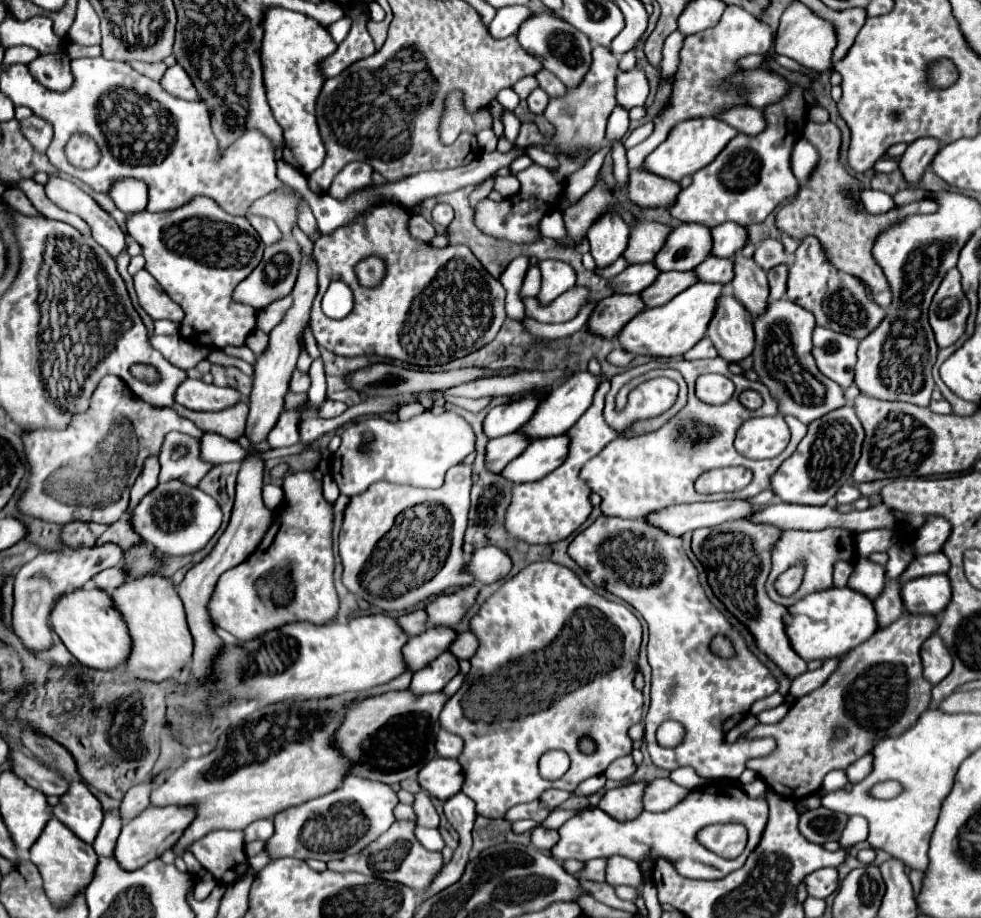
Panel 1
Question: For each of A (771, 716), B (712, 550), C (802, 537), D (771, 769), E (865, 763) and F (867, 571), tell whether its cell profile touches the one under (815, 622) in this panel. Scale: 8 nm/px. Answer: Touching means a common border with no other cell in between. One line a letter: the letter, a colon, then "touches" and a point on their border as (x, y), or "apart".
A: apart
B: touches (790, 640)
C: touches (810, 593)
D: touches (860, 644)
E: apart
F: touches (860, 592)

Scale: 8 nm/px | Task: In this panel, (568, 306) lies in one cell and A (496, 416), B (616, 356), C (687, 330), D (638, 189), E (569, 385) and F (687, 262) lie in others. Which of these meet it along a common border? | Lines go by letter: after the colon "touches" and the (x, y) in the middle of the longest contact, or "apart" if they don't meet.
A: apart
B: apart
C: apart
D: apart
E: apart
F: apart

